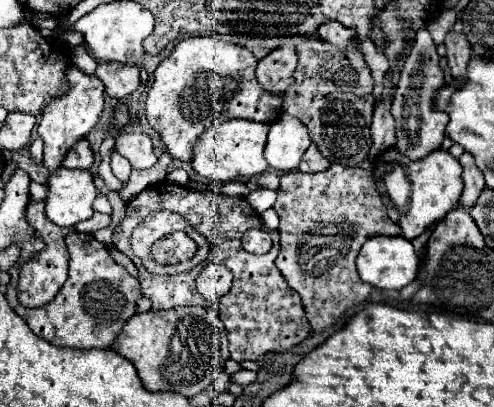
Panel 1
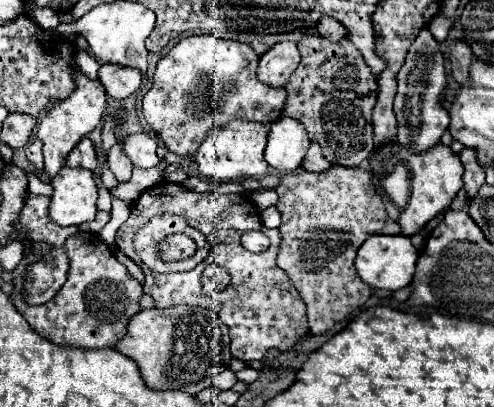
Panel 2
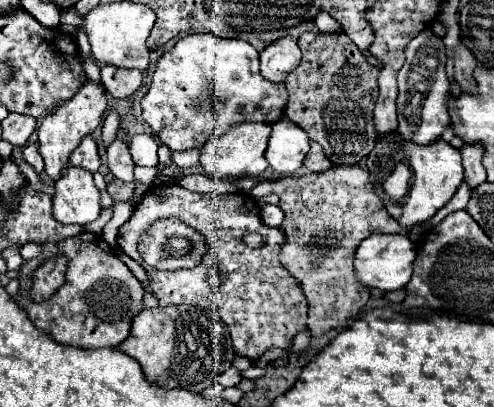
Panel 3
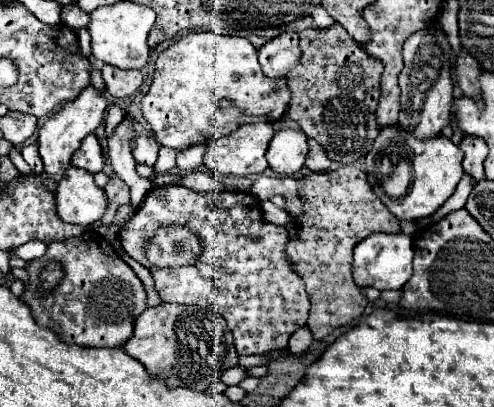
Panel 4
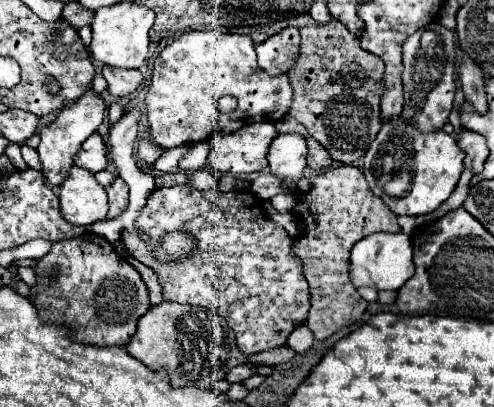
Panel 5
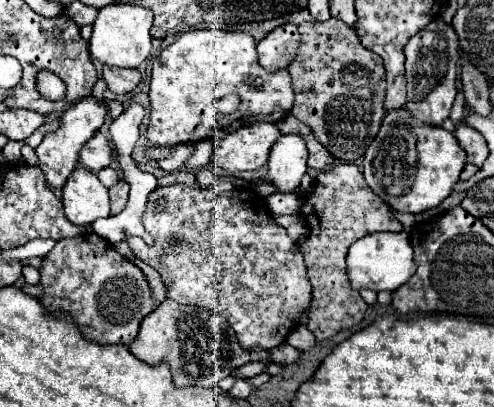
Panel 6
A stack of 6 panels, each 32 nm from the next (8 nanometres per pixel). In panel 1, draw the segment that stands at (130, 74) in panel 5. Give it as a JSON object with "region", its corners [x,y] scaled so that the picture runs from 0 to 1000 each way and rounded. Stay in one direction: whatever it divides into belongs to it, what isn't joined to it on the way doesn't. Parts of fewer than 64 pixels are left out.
{"region":[[[235,152],[202,157],[194,192],[206,197],[215,231],[235,246],[259,241],[283,211],[283,172],[275,162],[251,162]]]}

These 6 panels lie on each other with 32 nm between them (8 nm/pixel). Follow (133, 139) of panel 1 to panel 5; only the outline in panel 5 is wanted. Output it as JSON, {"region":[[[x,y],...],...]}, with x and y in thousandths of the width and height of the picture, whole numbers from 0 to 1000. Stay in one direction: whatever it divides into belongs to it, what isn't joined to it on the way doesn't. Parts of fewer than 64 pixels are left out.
{"region":[[[287,344],[283,349],[283,388],[291,393],[291,398],[300,398],[300,403],[312,403],[324,383],[328,383],[328,364],[324,359],[316,359],[316,354],[308,354],[308,349],[296,349],[296,344]]]}

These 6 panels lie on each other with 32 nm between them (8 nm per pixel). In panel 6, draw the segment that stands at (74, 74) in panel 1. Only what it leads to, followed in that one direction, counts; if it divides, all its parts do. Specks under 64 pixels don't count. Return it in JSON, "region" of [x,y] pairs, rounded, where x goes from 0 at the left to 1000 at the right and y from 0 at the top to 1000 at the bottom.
{"region":[[[186,236],[154,251],[154,260],[142,260],[130,280],[126,280],[126,310],[105,324],[93,329],[85,354],[73,364],[77,378],[77,408],[93,432],[93,447],[105,462],[126,462],[130,447],[138,442],[138,432],[146,428],[146,418],[158,408],[158,383],[162,369],[170,364],[170,354],[198,324],[198,314],[211,305],[219,270],[211,260],[202,260]]]}

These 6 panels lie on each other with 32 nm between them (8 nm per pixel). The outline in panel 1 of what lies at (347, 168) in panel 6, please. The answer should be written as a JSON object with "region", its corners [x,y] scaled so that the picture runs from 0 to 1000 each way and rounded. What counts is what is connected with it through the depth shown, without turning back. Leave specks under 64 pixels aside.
{"region":[[[672,403],[664,418],[640,428],[615,428],[595,418],[567,432],[567,462],[559,472],[563,472],[563,491],[555,501],[555,516],[567,531],[567,555],[563,555],[567,624],[559,634],[559,654],[583,688],[587,708],[595,708],[611,727],[619,781],[628,786],[632,816],[652,816],[676,801],[680,786],[688,786],[692,776],[709,771],[704,762],[737,747],[749,727],[753,703],[729,688],[717,654],[717,639],[733,600],[761,575],[802,580],[810,575],[810,555],[785,536],[781,506],[773,501],[773,486],[761,467],[753,423],[725,408],[704,413],[692,403]]]}

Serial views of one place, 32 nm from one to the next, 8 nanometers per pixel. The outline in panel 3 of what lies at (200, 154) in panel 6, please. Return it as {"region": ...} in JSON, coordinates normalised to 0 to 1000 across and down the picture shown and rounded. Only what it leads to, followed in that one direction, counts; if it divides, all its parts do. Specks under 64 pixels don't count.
{"region":[[[387,366],[374,373],[350,373],[348,393],[350,400],[364,413],[387,413],[389,408],[401,408],[405,386],[405,366]]]}

